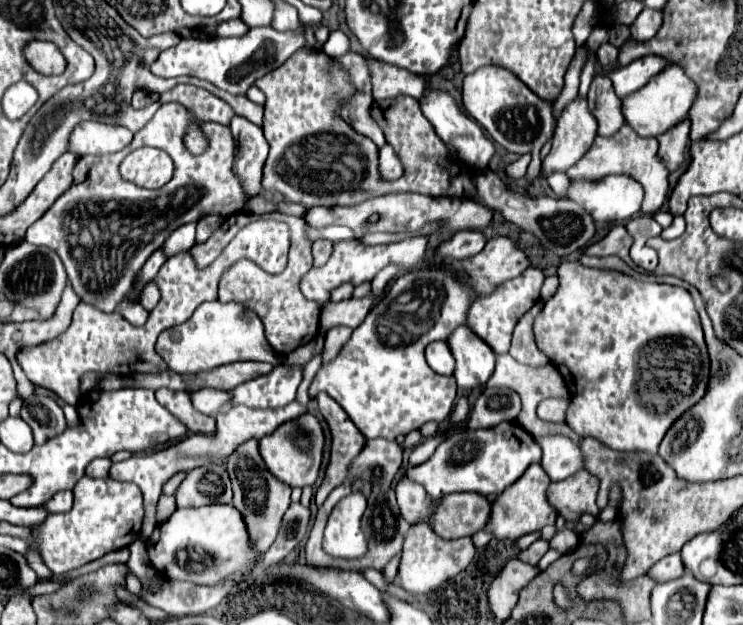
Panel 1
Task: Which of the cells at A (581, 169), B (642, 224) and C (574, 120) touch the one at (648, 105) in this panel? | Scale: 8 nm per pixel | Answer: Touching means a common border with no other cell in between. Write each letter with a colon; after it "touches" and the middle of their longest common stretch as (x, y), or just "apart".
A: touches (638, 133)
B: apart
C: apart

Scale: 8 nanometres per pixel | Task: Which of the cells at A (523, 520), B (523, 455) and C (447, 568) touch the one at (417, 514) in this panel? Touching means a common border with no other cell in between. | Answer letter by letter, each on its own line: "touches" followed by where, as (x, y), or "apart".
A: apart
B: touches (422, 486)
C: touches (419, 521)

